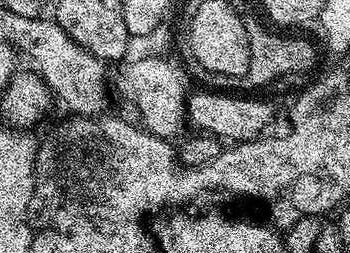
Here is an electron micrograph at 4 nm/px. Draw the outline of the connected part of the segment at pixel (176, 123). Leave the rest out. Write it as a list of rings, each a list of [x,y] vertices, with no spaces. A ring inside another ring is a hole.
[[[146,54],[140,56],[140,60],[122,65],[124,68],[120,70],[119,77],[115,80],[115,88],[125,103],[135,107],[136,114],[140,116],[138,119],[146,131],[164,138],[178,137],[184,131],[182,128],[183,120],[185,121],[183,84],[179,81],[174,66],[170,64],[170,59]]]

